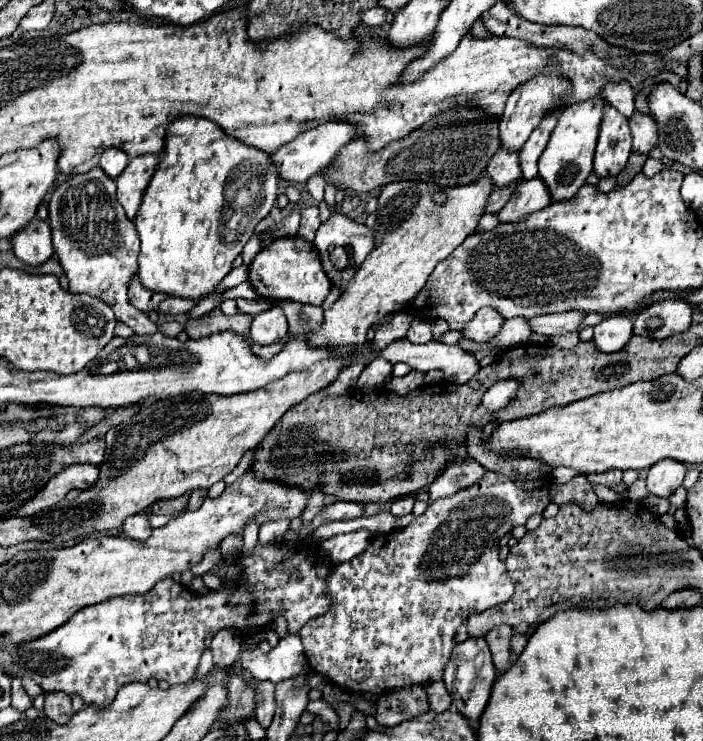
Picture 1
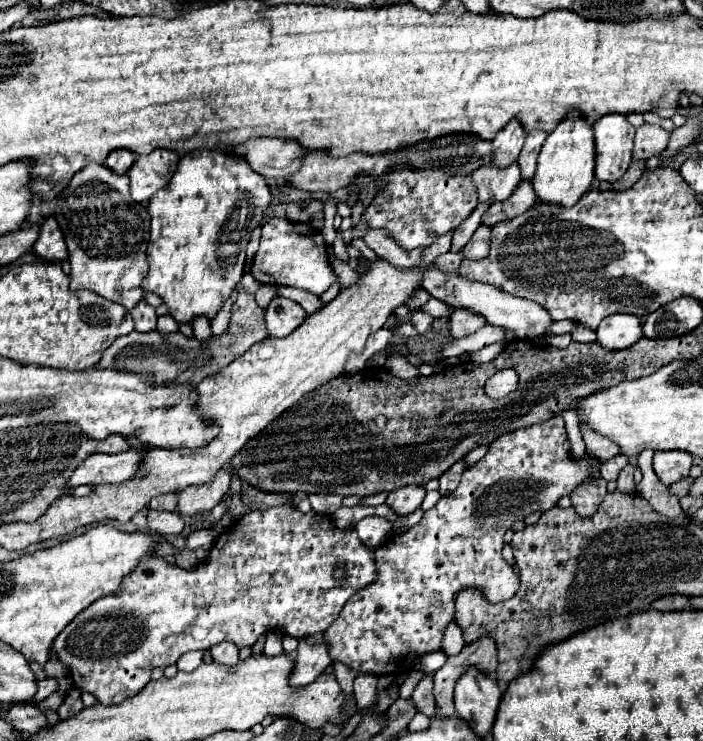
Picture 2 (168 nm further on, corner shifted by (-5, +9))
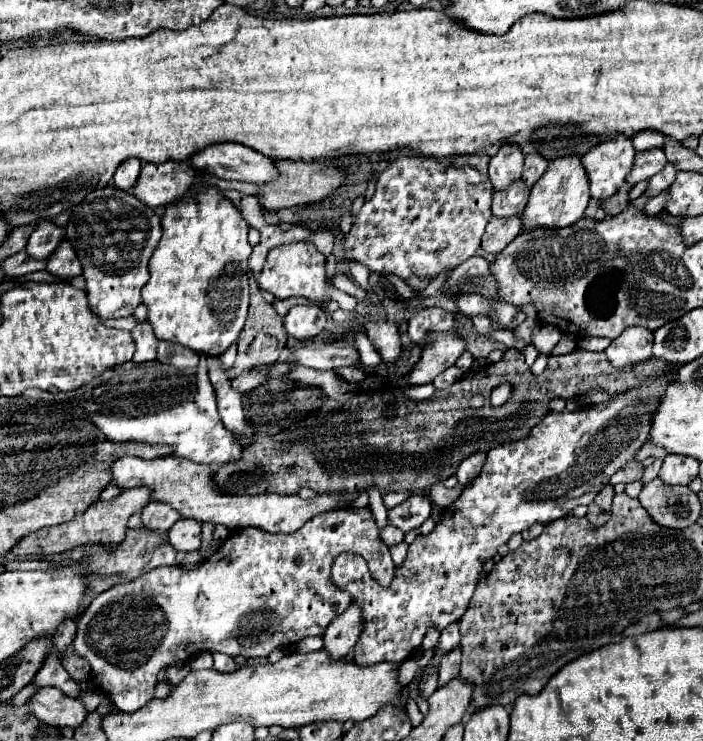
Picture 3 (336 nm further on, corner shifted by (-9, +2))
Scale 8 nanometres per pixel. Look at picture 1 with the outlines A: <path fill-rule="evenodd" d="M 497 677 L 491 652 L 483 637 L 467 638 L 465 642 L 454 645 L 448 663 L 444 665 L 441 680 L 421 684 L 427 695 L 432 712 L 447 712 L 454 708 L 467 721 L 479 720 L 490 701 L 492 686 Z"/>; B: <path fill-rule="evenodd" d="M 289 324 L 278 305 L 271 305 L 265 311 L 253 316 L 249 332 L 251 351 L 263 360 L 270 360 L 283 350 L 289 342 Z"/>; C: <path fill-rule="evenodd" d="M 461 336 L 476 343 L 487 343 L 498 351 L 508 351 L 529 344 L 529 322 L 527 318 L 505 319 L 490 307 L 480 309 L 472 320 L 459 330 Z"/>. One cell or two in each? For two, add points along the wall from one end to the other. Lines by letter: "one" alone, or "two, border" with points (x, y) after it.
A: two, border (441, 679), (447, 693), (452, 707)
B: two, border (288, 334), (273, 343), (261, 344), (253, 342), (251, 344)
C: two, border (505, 319), (500, 324), (496, 333), (486, 342)

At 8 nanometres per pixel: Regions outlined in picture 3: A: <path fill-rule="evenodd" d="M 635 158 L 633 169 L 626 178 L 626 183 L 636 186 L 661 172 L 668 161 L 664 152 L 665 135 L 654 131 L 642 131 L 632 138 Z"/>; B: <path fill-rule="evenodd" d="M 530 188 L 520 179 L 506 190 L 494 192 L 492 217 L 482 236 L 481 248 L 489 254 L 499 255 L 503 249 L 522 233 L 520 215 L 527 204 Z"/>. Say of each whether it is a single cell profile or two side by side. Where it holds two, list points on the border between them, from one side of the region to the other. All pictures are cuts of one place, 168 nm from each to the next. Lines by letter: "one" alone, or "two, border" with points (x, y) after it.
A: two, border (663, 149), (655, 147), (636, 151)
B: two, border (519, 215), (505, 217), (492, 217)

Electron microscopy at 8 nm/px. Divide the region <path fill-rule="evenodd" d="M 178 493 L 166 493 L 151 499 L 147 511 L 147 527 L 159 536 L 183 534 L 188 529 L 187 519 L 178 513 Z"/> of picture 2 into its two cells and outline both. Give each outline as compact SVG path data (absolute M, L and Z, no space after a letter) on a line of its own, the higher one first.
M166 493L166 495L154 497L149 502L148 509L176 512L178 510L178 493Z
M148 509L147 527L159 536L183 534L188 529L187 519L182 518L178 511L159 511Z

